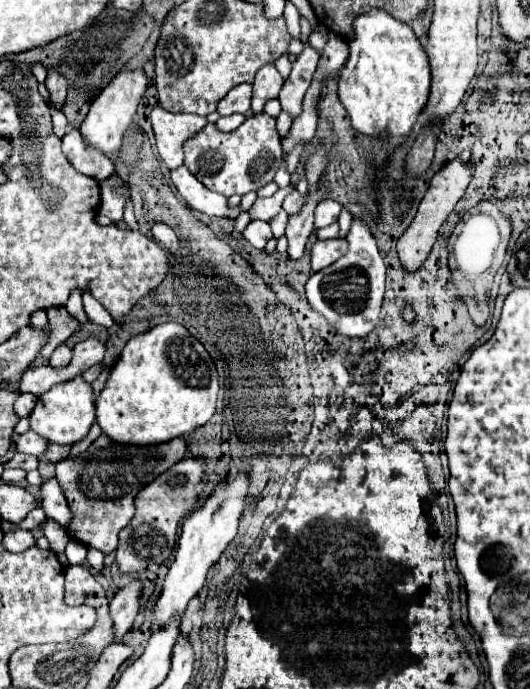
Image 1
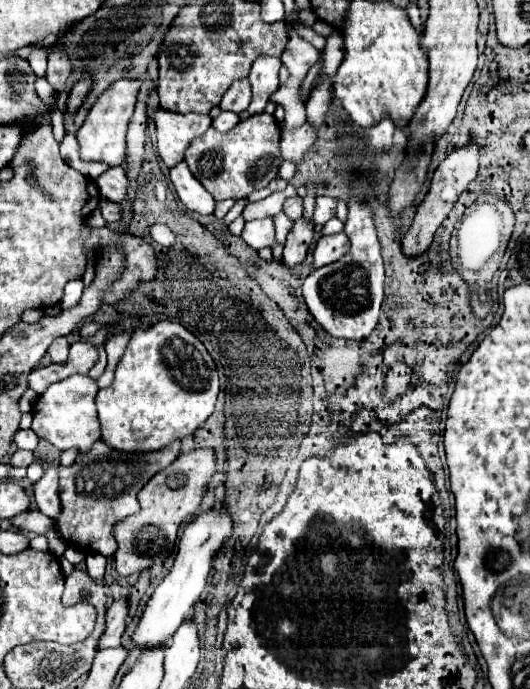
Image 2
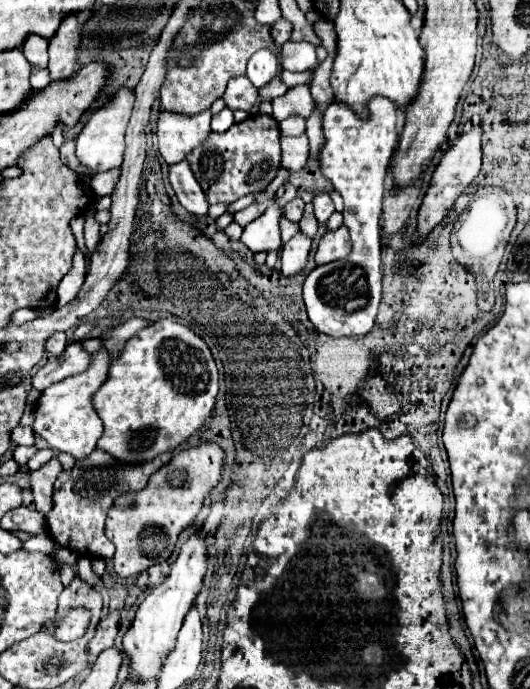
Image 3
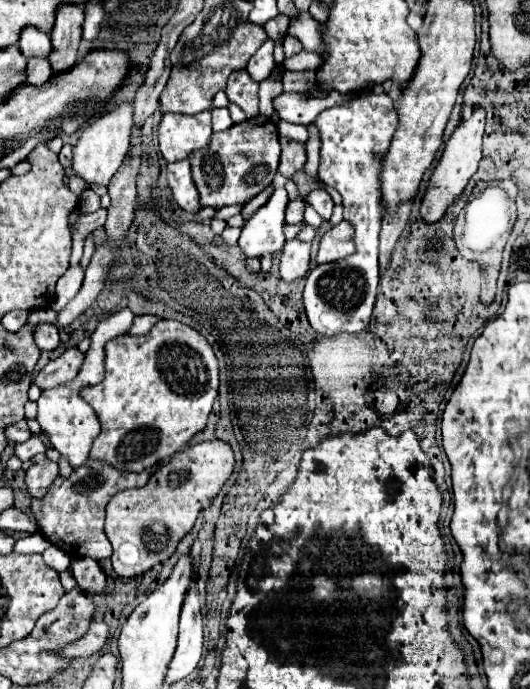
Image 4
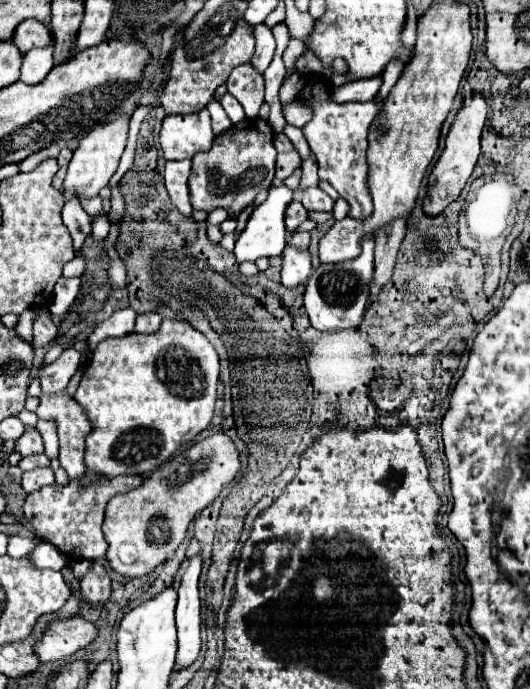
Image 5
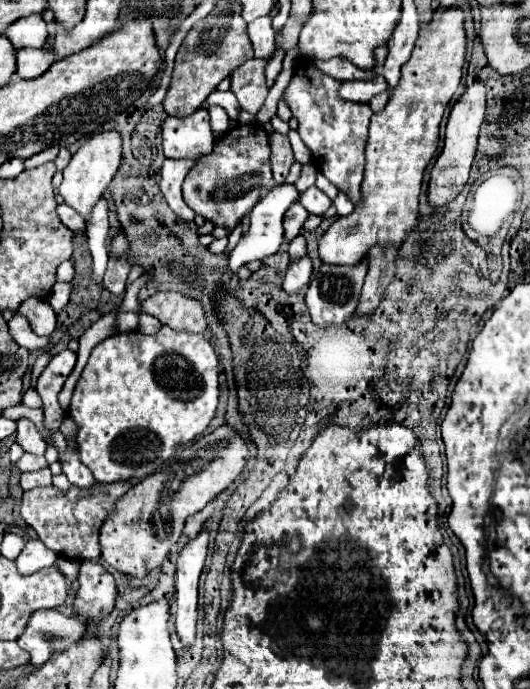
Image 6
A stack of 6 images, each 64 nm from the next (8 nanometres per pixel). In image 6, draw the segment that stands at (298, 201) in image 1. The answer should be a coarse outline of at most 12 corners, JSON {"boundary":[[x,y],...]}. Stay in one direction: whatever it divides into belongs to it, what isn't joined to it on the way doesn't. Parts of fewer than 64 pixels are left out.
{"boundary":[[300,202],[284,216],[284,240],[294,240],[302,232],[308,212]]}

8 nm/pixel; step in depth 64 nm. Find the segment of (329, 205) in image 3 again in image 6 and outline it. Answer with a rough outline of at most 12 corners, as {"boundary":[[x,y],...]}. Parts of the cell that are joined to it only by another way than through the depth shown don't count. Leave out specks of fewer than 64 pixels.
{"boundary":[[310,186],[300,204],[310,214],[324,214],[330,200],[322,190]]}

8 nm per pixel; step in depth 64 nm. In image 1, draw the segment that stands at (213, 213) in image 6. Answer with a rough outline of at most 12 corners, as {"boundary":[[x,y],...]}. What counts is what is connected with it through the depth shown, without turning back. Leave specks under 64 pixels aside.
{"boundary":[[266,112],[230,134],[214,124],[184,144],[184,166],[230,198],[284,162]]}

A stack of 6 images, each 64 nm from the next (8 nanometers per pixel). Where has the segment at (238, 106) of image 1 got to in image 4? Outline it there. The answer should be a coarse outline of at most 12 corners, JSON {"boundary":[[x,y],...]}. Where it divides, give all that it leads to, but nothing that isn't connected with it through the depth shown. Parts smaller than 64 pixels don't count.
{"boundary":[[246,70],[226,84],[230,102],[248,118],[258,116],[258,82]]}

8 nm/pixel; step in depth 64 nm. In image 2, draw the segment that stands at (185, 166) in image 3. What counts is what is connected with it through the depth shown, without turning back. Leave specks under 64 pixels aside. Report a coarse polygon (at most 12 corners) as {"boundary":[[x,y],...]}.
{"boundary":[[182,160],[170,180],[182,204],[198,214],[214,212],[214,198]]}

